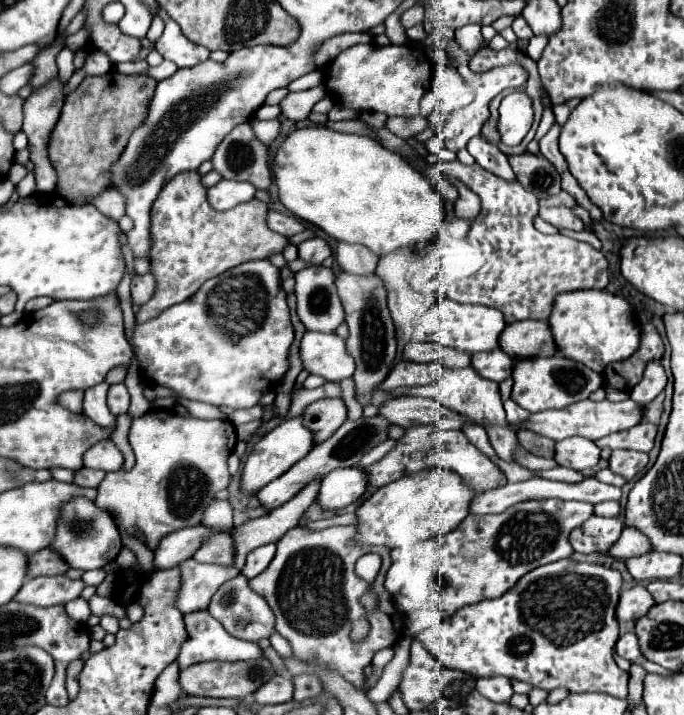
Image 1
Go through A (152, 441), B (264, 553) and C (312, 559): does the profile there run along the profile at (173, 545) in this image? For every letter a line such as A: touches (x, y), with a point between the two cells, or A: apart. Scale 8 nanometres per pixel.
A: touches (175, 531)
B: apart
C: apart

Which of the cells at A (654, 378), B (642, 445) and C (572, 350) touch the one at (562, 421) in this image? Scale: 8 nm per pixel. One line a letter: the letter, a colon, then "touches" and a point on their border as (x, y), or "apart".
A: touches (636, 402)
B: touches (618, 431)
C: apart

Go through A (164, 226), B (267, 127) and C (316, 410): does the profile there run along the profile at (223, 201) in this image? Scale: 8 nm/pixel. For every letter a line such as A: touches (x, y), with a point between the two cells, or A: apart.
A: touches (227, 209)
B: apart
C: apart

